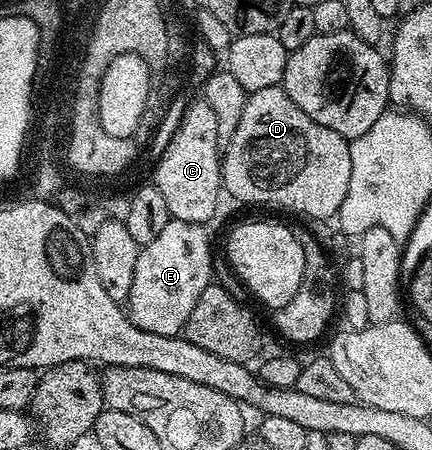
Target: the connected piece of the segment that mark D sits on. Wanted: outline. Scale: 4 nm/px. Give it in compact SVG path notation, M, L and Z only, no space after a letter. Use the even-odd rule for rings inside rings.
M280 86L249 93L244 102L244 114L240 114L240 126L236 134L224 145L222 156L222 186L225 195L242 204L263 204L266 208L283 208L310 220L326 220L337 217L340 206L348 194L348 182L352 182L352 154L350 141L320 126Z

